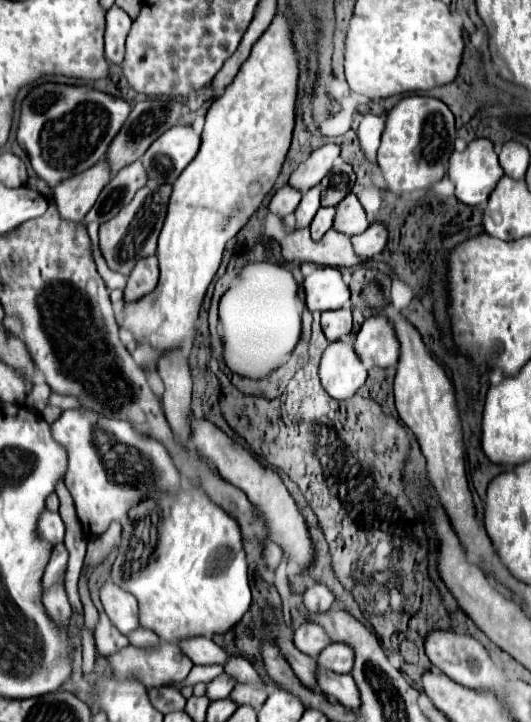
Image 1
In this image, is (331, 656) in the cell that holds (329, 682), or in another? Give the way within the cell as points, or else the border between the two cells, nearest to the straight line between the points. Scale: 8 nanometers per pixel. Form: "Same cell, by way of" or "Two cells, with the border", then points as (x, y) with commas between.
Two cells, with the border (317, 665), (322, 665), (324, 668), (328, 668), (328, 670), (331, 670), (332, 672), (337, 672), (338, 674), (352, 673)

